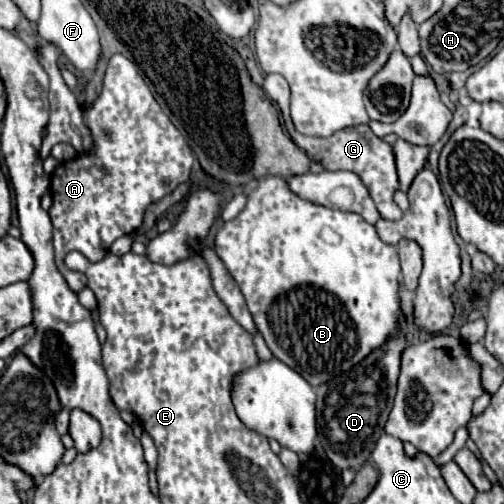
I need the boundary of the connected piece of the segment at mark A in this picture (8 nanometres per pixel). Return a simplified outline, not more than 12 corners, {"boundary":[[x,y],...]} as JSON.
{"boundary":[[109,60],[95,148],[51,176],[55,264],[89,262],[189,180],[189,144],[137,64]]}

